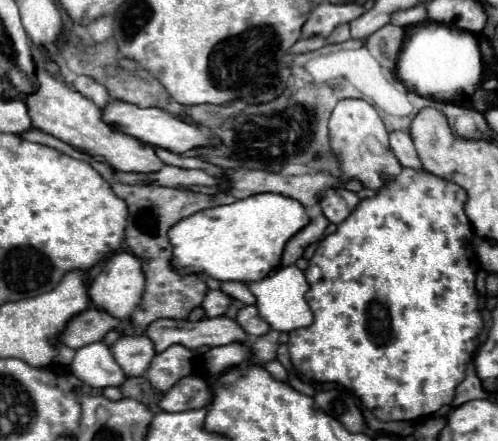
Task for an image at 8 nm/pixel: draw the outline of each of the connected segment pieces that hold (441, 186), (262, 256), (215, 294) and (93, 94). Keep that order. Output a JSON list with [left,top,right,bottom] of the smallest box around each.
[[288,168,482,422],[170,194,310,282],[202,290,230,318],[72,76,110,108]]

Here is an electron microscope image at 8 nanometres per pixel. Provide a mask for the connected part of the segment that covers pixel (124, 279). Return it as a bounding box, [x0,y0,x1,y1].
[90,250,144,320]

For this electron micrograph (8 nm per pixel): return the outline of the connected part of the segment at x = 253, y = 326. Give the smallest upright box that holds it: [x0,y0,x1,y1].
[236,306,270,336]

